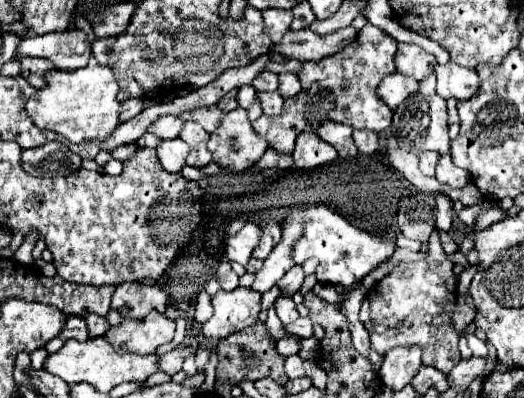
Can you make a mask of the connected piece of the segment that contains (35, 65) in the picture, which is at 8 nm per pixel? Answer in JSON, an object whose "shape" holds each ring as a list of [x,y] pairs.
{"shape":[[[16,56],[16,60],[20,62],[20,76],[30,82],[30,86],[44,86],[44,74],[50,72],[50,62],[42,60],[42,58],[32,58],[32,56]]]}

